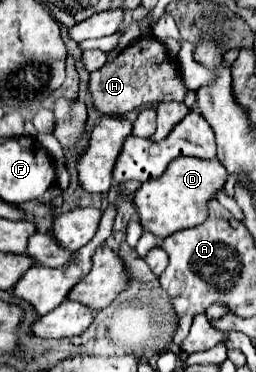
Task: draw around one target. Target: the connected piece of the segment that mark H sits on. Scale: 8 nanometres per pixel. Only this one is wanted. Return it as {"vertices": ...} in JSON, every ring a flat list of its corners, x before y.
{"vertices":[[144,37,126,47,112,63,106,63,98,73,90,73,88,89,96,113,122,117,142,105,160,101,184,101,184,83,176,63,168,57,166,49,154,37]]}

